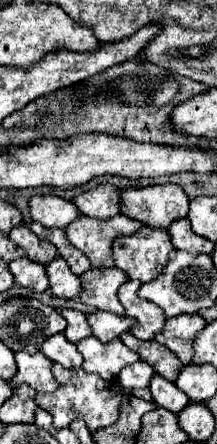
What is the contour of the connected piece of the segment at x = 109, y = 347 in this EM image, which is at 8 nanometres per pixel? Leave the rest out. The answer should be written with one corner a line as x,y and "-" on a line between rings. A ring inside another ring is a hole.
87,336
77,342
77,350
83,354
83,370
99,374
103,380
115,380
125,366
139,360
119,338
103,344
95,336

